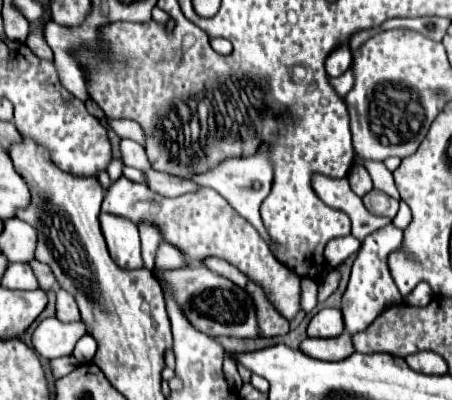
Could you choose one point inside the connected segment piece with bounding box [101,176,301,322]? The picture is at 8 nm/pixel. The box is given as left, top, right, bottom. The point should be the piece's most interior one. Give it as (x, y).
(202, 224)

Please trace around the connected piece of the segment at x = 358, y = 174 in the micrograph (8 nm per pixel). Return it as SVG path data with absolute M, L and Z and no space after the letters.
M353 166L347 178L349 178L351 190L357 196L363 196L363 194L367 194L373 188L371 186L371 178L369 178L369 172L365 172L363 166Z

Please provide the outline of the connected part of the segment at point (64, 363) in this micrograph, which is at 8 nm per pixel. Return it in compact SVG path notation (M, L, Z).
M65 356L65 358L57 358L57 360L51 360L51 374L55 378L61 378L65 374L69 374L79 362L73 358L73 356Z

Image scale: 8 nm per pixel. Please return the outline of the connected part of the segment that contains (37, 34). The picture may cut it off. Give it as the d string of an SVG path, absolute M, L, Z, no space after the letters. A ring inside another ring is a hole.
M39 26L35 32L28 35L25 44L31 48L31 52L37 56L37 58L45 58L45 60L53 60L53 52L51 48L47 46L47 42L43 40L43 34L41 34L43 26Z

